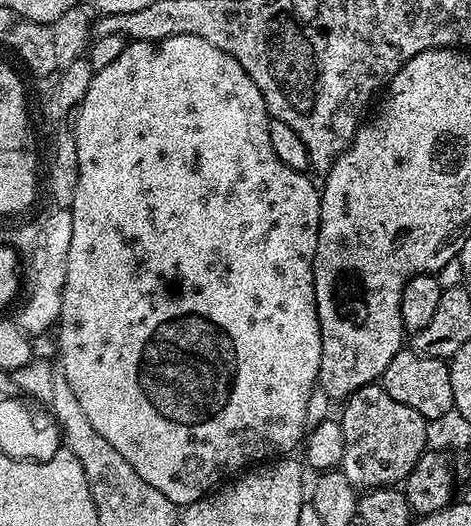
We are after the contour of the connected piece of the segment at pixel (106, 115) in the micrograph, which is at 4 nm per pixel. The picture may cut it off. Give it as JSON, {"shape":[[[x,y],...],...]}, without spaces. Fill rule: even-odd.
{"shape":[[[173,36],[162,38],[160,42],[133,42],[128,41],[125,52],[109,64],[109,68],[95,71],[93,80],[89,84],[89,92],[85,92],[85,100],[73,118],[75,143],[77,144],[77,164],[79,165],[79,179],[77,180],[77,196],[73,196],[73,204],[69,207],[73,216],[73,240],[69,240],[69,268],[65,276],[65,292],[61,300],[61,316],[57,331],[59,330],[59,362],[62,377],[69,380],[69,388],[77,395],[81,404],[81,412],[85,412],[89,424],[97,428],[97,432],[129,464],[133,464],[133,472],[141,476],[141,480],[153,484],[157,492],[161,492],[177,507],[188,506],[198,498],[206,498],[220,485],[219,482],[226,474],[238,475],[256,464],[266,463],[268,460],[278,459],[292,453],[295,445],[298,447],[304,441],[305,431],[308,429],[305,420],[305,408],[309,408],[309,396],[317,388],[319,369],[321,368],[321,328],[319,327],[319,313],[315,299],[315,253],[317,252],[317,236],[319,235],[319,221],[321,220],[321,204],[319,203],[320,191],[306,177],[302,170],[294,170],[281,160],[277,160],[277,152],[273,152],[273,144],[269,140],[269,128],[272,119],[267,112],[267,105],[249,72],[237,64],[233,56],[221,52],[221,48],[213,48],[209,40],[201,40],[201,36]]]}

